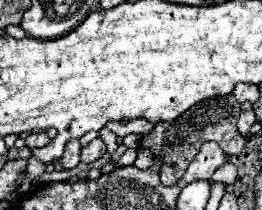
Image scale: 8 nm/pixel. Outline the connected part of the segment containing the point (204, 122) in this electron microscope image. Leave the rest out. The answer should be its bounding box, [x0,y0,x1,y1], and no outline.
[140,95,246,185]

